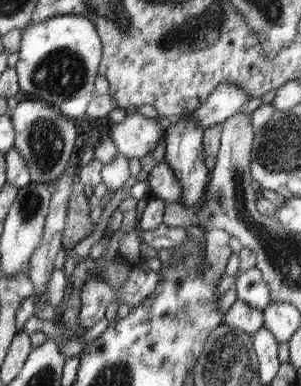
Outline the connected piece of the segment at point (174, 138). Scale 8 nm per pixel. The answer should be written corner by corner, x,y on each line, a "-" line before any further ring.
183,118
173,120
172,125
164,131
164,161
167,162
180,181
181,189
183,189
183,194
181,194
183,207
195,207
195,205
203,203
203,195
207,189
210,169
204,162
203,131
204,129
195,125
194,121

